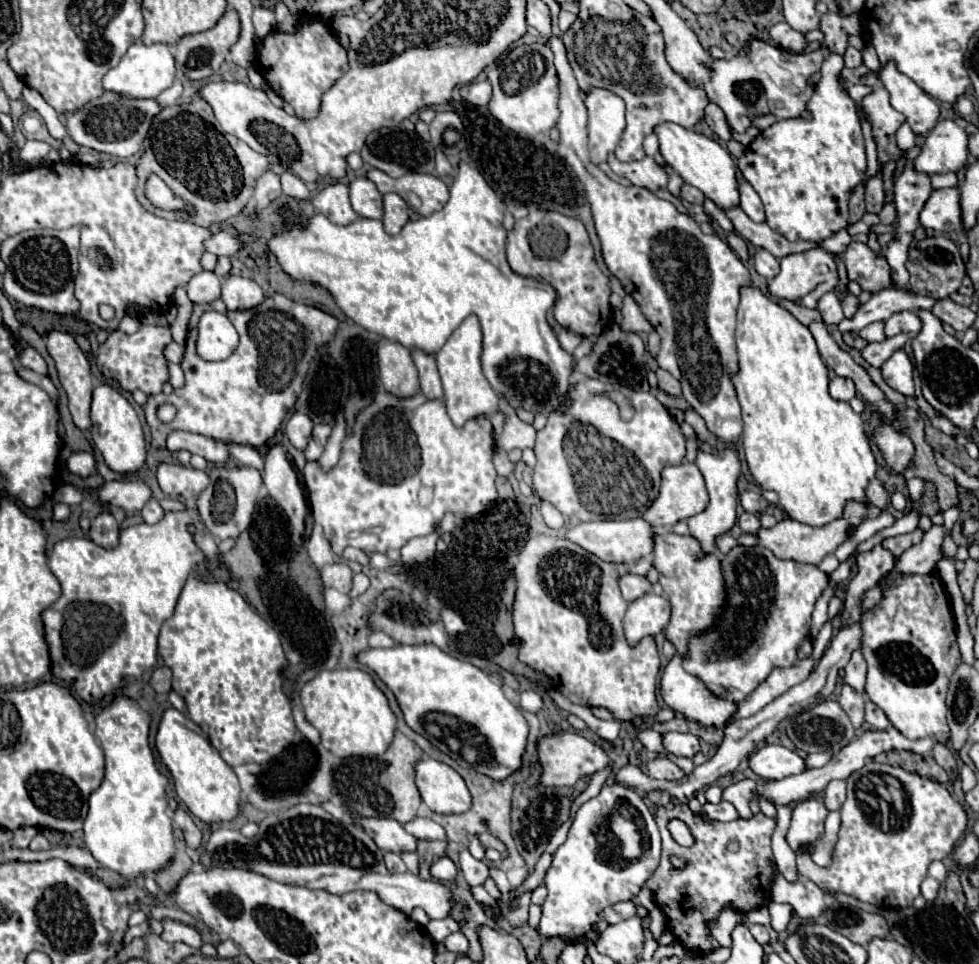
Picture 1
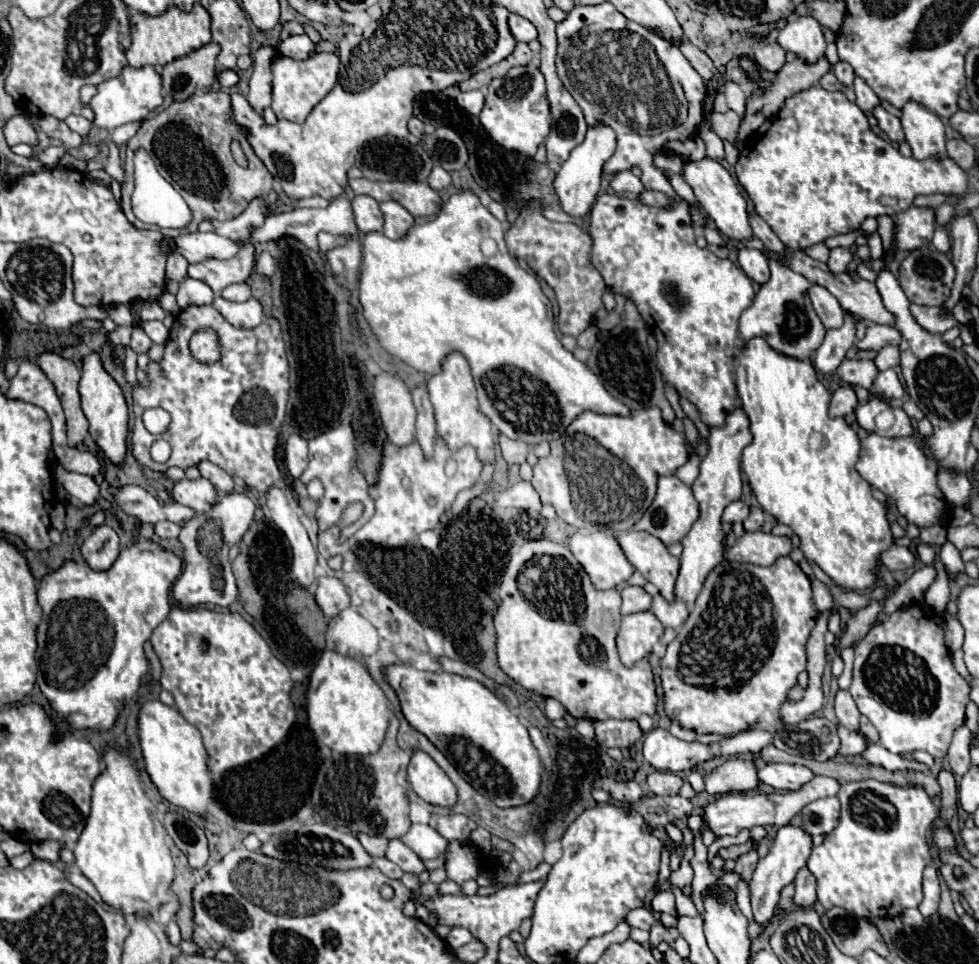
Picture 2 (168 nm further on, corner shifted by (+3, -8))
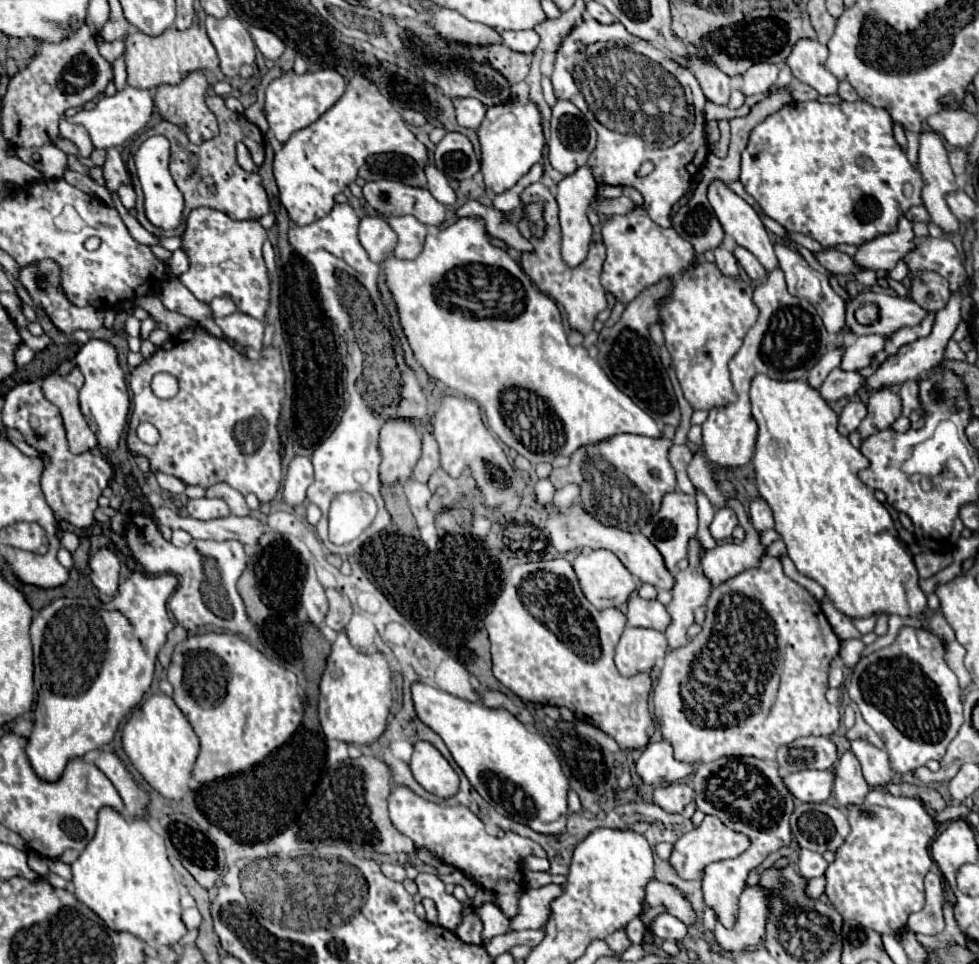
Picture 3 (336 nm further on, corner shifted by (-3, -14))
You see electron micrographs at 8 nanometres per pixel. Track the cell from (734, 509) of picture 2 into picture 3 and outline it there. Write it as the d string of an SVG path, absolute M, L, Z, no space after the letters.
M723 508L723 510L717 510L717 512L715 512L713 522L709 524L709 532L711 532L711 536L719 542L719 540L731 538L731 532L733 532L735 526L737 526L737 516L735 516L735 512L729 510L729 508Z

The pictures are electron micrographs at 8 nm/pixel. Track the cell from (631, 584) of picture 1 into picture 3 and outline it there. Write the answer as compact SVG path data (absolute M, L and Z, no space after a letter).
M633 594L627 606L627 624L665 632L667 626L671 624L671 616L661 602L657 600L649 602L649 600L643 600L639 594Z

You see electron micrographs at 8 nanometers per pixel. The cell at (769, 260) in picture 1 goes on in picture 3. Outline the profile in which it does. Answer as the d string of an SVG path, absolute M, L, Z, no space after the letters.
M735 246L735 248L733 248L733 256L735 256L737 262L743 266L743 270L749 274L751 280L763 280L763 278L767 276L767 270L763 270L761 262L759 262L749 250L745 250L745 248L741 248L741 246Z

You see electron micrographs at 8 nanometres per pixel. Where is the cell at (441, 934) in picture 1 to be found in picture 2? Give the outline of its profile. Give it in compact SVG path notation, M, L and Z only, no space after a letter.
M451 928L449 936L447 936L447 942L453 946L453 948L459 948L459 946L465 946L473 940L471 932L465 930L465 928Z

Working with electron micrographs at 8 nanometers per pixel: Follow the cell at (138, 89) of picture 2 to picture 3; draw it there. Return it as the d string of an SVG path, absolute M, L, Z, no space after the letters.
M123 88L121 92L117 92L111 98L103 98L97 102L97 106L93 110L81 110L73 116L75 122L83 124L85 130L89 132L89 138L93 142L93 148L99 150L109 150L111 146L121 146L123 142L127 142L133 134L137 134L139 130L143 130L149 122L153 114L153 98L149 90L139 90L139 88Z

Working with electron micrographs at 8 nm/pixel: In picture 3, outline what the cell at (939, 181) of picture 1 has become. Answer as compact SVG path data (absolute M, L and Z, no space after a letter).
M913 206L913 208L909 208L907 214L905 214L905 218L907 218L909 222L913 222L913 220L917 220L917 222L931 222L931 218L929 218L929 214L927 214L927 210L925 210L923 206Z

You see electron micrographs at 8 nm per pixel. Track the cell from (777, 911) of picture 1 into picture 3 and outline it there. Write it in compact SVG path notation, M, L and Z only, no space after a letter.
M871 790L869 796L883 796L883 800L889 800L889 806L867 802L851 806L851 832L847 842L837 850L835 862L825 872L825 894L843 918L853 918L879 934L897 934L905 928L909 914L923 908L923 878L933 866L929 846L937 828L915 798L895 798L885 790L883 794L881 790Z

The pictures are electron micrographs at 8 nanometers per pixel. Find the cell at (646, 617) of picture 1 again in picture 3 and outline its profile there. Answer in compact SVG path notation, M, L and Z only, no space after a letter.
M627 626L615 648L615 666L625 678L649 672L665 656L665 650L667 638L663 632Z

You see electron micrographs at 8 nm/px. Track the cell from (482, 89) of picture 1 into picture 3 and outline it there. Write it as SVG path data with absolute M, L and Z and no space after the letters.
M463 98L455 106L455 114L461 126L477 130L485 118L485 106L475 98Z

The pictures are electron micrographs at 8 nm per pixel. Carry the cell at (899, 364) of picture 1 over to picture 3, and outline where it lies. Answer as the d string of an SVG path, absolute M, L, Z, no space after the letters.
M877 390L869 394L867 408L869 408L869 414L859 426L861 440L869 438L879 430L889 428L901 416L901 398L893 390Z

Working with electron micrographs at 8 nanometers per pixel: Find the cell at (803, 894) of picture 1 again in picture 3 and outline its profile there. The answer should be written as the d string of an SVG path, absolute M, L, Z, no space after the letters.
M801 850L799 858L797 858L797 868L799 868L799 874L803 874L803 878L811 880L811 878L817 878L817 876L825 874L827 862L819 852Z

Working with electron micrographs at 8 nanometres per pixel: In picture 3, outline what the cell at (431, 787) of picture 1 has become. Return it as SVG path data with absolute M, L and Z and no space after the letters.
M425 740L415 742L409 766L415 780L427 792L439 798L449 798L457 794L459 776L431 742L425 742Z

